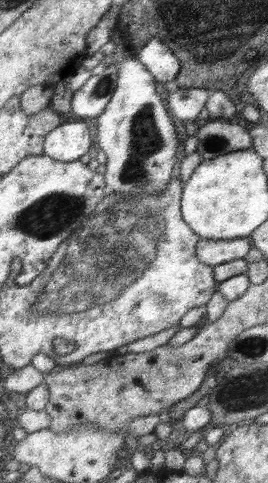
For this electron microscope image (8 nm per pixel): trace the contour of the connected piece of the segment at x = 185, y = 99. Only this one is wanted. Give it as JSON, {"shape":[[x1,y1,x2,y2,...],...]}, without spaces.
{"shape":[[180,88,170,92,168,97,168,106,171,106,170,112,184,122,195,121,198,115,204,110,210,91,203,88]]}

